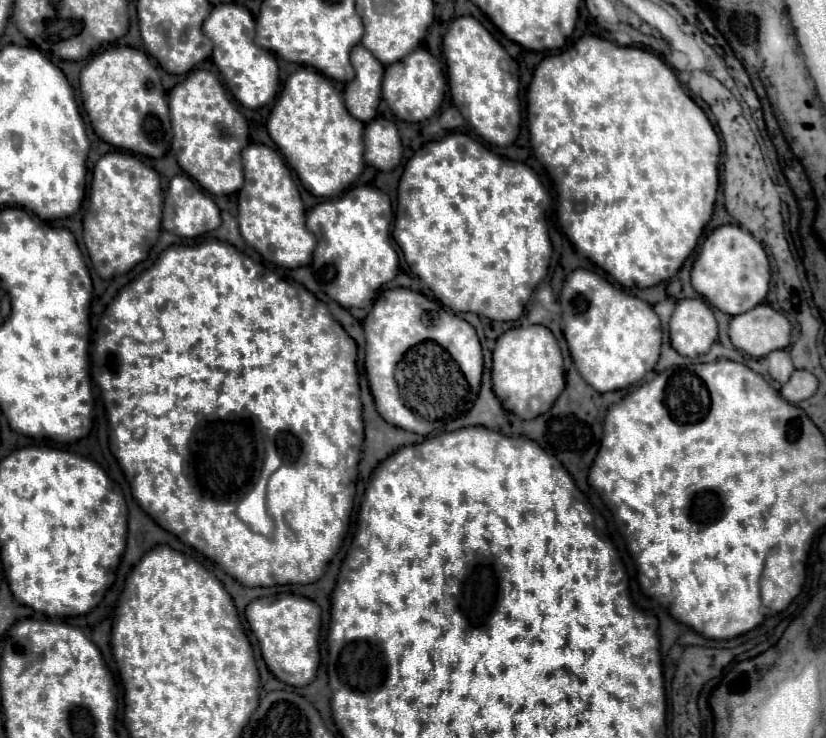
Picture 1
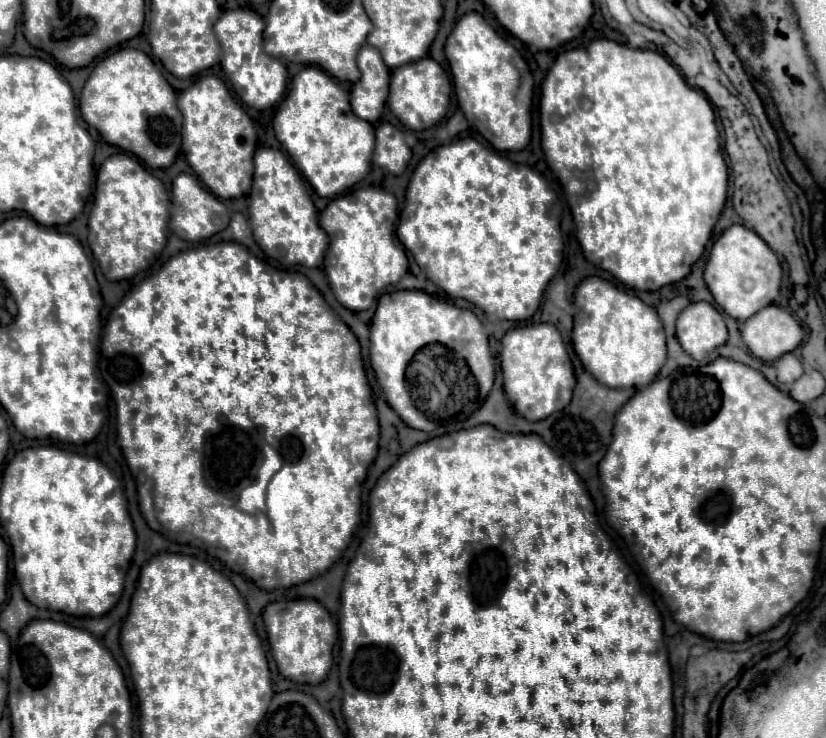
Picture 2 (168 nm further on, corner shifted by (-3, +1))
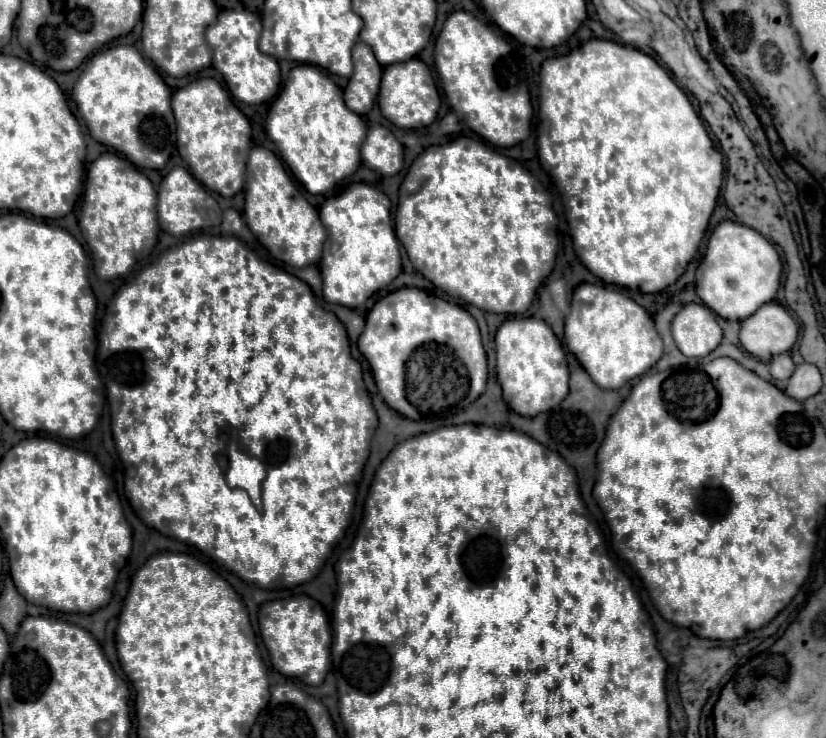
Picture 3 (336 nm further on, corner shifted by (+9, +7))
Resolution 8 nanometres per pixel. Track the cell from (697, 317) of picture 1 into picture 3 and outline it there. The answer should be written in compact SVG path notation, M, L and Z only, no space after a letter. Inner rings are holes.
M684 304L672 320L672 338L684 356L704 358L722 340L716 314L704 304Z

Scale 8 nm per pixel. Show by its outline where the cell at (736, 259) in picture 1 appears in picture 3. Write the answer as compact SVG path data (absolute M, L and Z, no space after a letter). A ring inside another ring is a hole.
M726 220L716 226L708 240L706 254L696 270L696 294L722 318L744 320L776 296L780 274L782 262L774 246L756 230Z

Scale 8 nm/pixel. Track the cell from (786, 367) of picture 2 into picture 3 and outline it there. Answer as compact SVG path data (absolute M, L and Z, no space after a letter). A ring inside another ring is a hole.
M778 354L776 358L770 360L770 374L776 380L790 378L792 370L794 370L794 362L792 362L792 358L788 354Z

